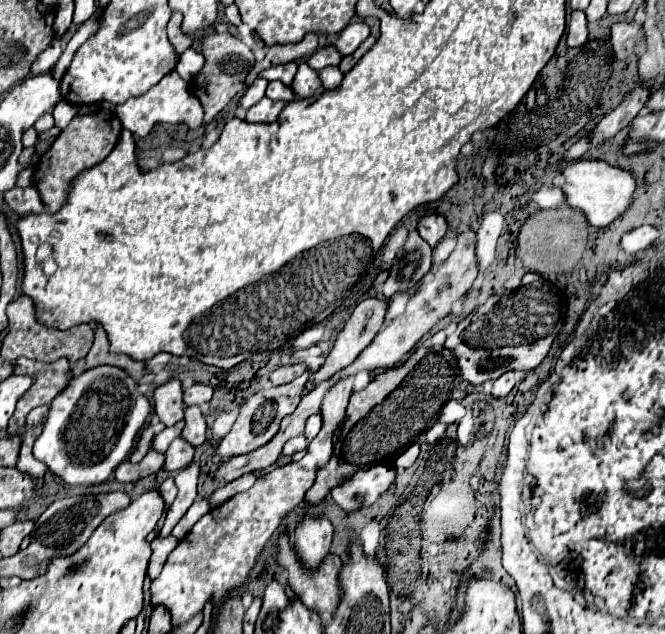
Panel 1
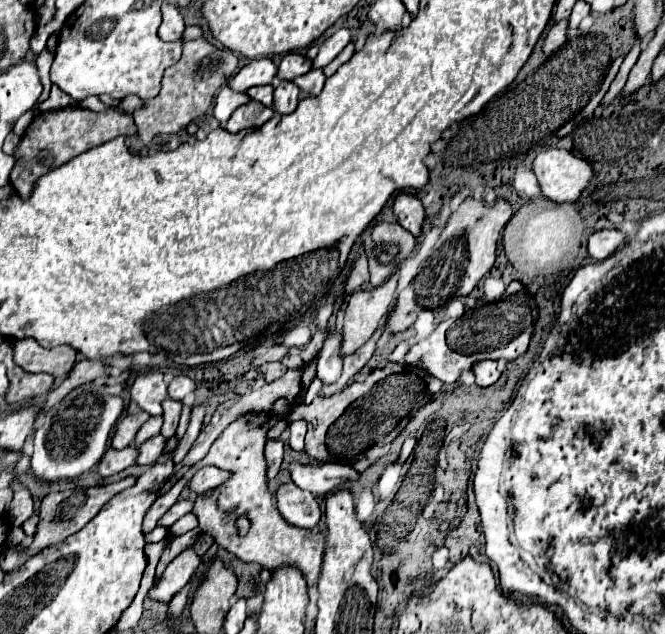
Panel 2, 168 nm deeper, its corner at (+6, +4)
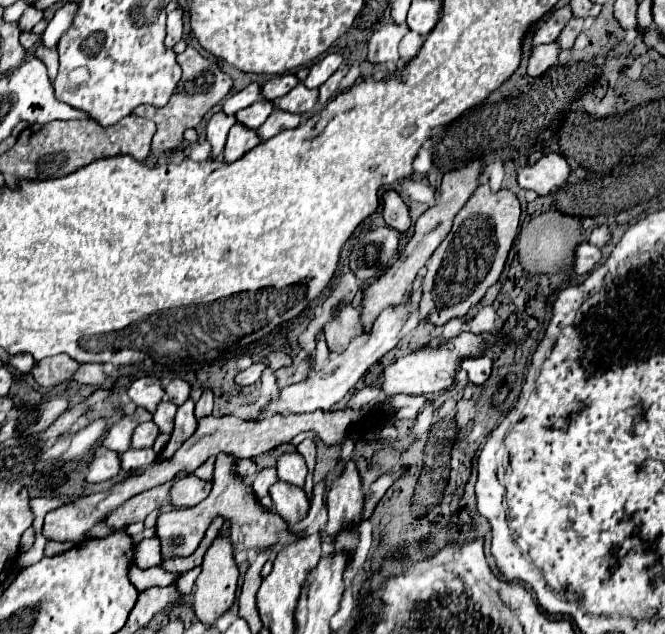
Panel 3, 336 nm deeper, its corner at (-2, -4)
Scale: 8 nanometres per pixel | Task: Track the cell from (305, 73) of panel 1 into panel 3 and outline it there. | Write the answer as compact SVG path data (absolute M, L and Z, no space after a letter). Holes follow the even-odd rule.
M272 110L268 120L258 128L258 138L264 142L264 140L276 136L278 132L282 132L284 128L296 128L298 124L300 124L300 116L298 114L290 114L290 112L282 112L282 110Z

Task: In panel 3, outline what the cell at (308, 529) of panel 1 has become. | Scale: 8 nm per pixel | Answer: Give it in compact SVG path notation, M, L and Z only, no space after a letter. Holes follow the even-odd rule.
M276 482L274 486L270 486L270 498L274 502L276 512L290 524L302 520L310 510L304 490L294 488L292 484L286 482Z

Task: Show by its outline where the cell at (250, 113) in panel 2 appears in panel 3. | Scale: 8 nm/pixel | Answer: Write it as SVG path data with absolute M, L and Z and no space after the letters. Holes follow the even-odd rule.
M234 124L228 132L226 144L224 144L224 154L222 160L224 162L236 162L238 158L242 158L246 152L250 152L256 144L258 144L258 136L254 130L244 128L242 124Z

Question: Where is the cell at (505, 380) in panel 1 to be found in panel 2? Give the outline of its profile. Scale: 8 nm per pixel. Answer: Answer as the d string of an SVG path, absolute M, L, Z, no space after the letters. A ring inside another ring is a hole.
M494 360L478 362L472 372L476 374L476 384L478 386L492 386L500 378L500 370L498 370L498 364Z

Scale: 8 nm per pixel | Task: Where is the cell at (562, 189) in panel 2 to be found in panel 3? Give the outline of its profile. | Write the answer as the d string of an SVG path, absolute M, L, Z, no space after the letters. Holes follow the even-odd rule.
M558 152L542 154L534 164L516 166L518 186L524 190L534 190L540 196L556 192L568 180L570 166L566 158Z

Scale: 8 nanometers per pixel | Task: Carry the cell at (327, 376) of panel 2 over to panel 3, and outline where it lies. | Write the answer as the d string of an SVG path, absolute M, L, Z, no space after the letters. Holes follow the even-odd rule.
M352 304L340 306L338 312L332 316L330 324L326 324L324 328L328 348L332 352L346 350L346 346L352 342L352 338L358 332L358 324L360 324L360 316L354 310L354 306Z

